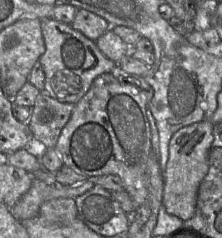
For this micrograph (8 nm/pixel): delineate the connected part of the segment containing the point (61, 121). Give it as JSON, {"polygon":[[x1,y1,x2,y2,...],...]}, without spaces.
{"polygon":[[41,91,32,107,28,126,35,140,53,149,60,133,69,121,74,103,63,103]]}

